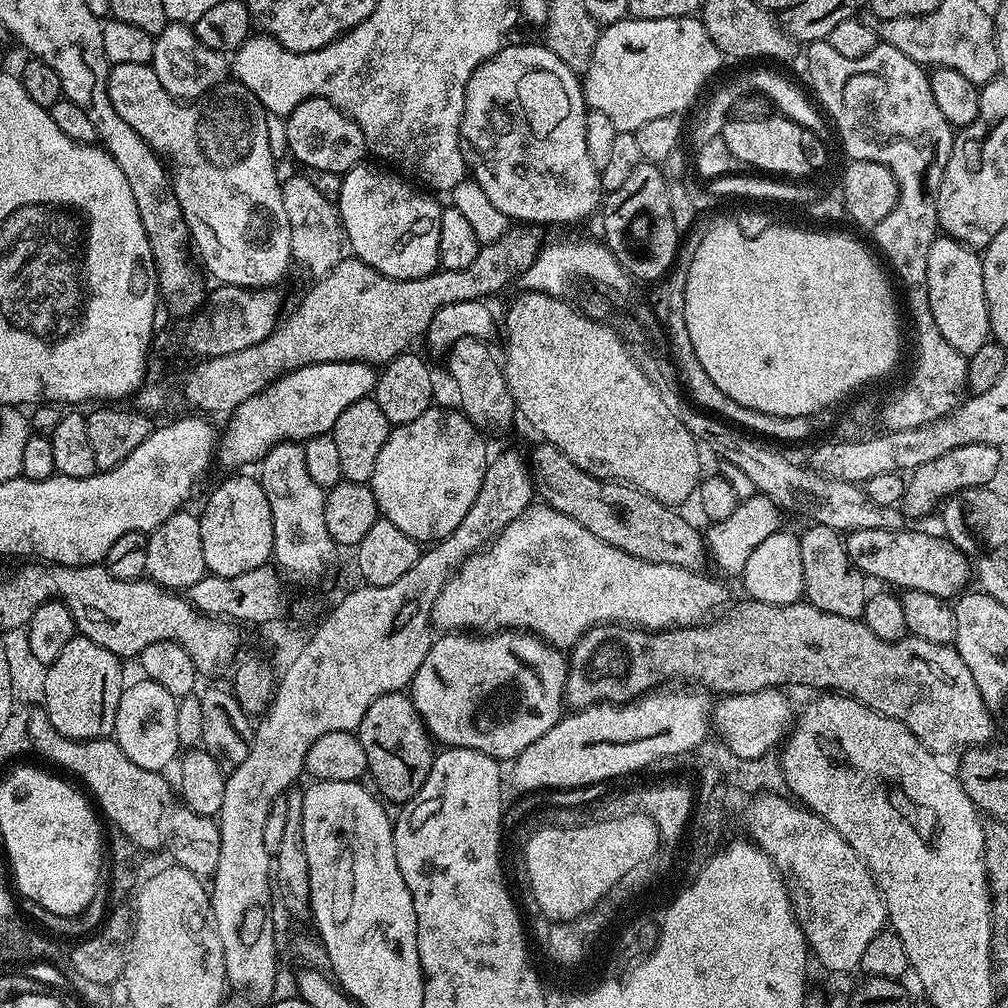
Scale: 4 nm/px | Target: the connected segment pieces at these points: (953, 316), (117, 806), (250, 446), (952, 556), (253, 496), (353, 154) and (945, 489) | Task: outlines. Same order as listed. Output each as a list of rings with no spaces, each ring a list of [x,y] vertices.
[[[937,235],[936,241],[930,246],[930,258],[926,258],[926,287],[930,314],[934,314],[934,326],[942,330],[942,338],[954,346],[963,356],[970,357],[990,340],[990,310],[986,302],[986,286],[982,278],[982,256],[975,248],[958,242],[953,236]]]
[[[40,710],[31,713],[28,732],[33,749],[37,748],[50,763],[73,772],[94,800],[96,795],[95,803],[98,808],[100,803],[101,808],[99,811],[104,811],[108,815],[109,822],[113,824],[111,827],[115,831],[126,834],[126,838],[130,838],[130,842],[134,842],[141,850],[156,848],[159,844],[161,847],[166,836],[166,809],[173,803],[172,796],[174,800],[174,788],[173,785],[172,788],[168,785],[167,775],[142,770],[142,766],[134,766],[134,762],[130,762],[130,758],[126,758],[123,750],[116,745],[115,739],[81,742],[66,738]]]
[[[343,360],[342,362],[322,362],[321,364],[307,364],[296,368],[292,372],[285,372],[264,389],[263,392],[246,398],[227,417],[228,425],[224,432],[219,433],[218,447],[215,459],[218,464],[228,470],[244,470],[247,464],[255,465],[264,459],[264,455],[276,444],[285,442],[303,442],[315,436],[327,436],[331,433],[334,422],[354,402],[367,400],[376,391],[376,378],[378,372],[371,364],[364,364],[360,360]]]
[[[854,529],[847,533],[844,548],[854,567],[863,572],[865,577],[872,579],[873,576],[876,580],[885,580],[886,583],[893,584],[888,585],[893,589],[900,588],[896,590],[925,592],[931,596],[952,598],[965,587],[963,584],[970,580],[970,561],[955,548],[951,540],[940,534],[931,536],[928,532],[912,530],[895,532]]]
[[[232,474],[208,496],[204,512],[199,513],[202,530],[202,554],[206,558],[206,569],[214,576],[237,576],[246,574],[246,570],[265,567],[273,559],[274,522],[270,518],[270,502],[266,502],[266,490],[262,490],[255,475]]]
[[[315,96],[302,102],[287,116],[286,142],[288,156],[305,164],[312,172],[338,172],[345,174],[365,159],[368,143],[362,130],[338,106],[334,106],[324,96]]]
[[[967,444],[958,446],[954,450],[946,450],[942,458],[934,458],[934,462],[926,462],[918,466],[907,477],[904,485],[904,499],[902,509],[905,516],[924,516],[927,512],[937,511],[938,506],[956,493],[967,488],[982,488],[991,485],[1000,468],[1001,449],[989,444]]]

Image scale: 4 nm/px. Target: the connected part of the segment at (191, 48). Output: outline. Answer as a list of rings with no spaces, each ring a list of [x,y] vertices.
[[[170,22],[154,38],[152,69],[158,74],[158,82],[176,100],[191,102],[207,96],[212,89],[225,83],[230,76],[230,60],[218,50],[210,50],[196,36],[195,27]]]

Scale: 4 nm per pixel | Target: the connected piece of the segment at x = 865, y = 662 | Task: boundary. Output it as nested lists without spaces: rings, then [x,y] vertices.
[[[747,598],[741,600],[741,604],[734,605],[735,603],[733,603],[723,614],[717,615],[702,624],[692,624],[688,628],[665,628],[658,632],[650,632],[646,628],[634,628],[627,624],[599,624],[594,626],[586,634],[582,634],[579,642],[573,644],[570,649],[568,677],[564,687],[565,705],[569,709],[579,710],[581,708],[591,708],[594,704],[631,704],[639,700],[640,697],[648,695],[649,692],[659,689],[661,686],[671,685],[673,682],[683,682],[688,686],[699,686],[709,693],[720,692],[716,694],[731,694],[734,696],[750,694],[763,688],[780,688],[785,686],[784,684],[805,684],[808,688],[820,688],[816,690],[827,690],[832,694],[853,696],[855,700],[861,700],[867,708],[873,708],[884,716],[902,722],[910,730],[910,734],[914,734],[929,750],[937,754],[952,752],[955,748],[967,750],[984,746],[991,741],[988,739],[992,736],[994,717],[982,702],[982,694],[978,694],[978,686],[974,686],[974,674],[970,674],[970,670],[966,670],[966,662],[962,662],[962,658],[956,653],[955,647],[946,644],[931,644],[922,638],[910,635],[905,635],[903,640],[883,640],[878,638],[878,634],[874,634],[874,630],[870,630],[870,626],[864,624],[863,619],[838,618],[838,614],[826,614],[807,602],[767,604],[766,602],[758,602]]]

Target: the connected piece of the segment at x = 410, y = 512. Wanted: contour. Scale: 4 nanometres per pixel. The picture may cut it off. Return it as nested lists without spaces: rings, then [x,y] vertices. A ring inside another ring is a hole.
[[[433,406],[414,422],[395,425],[378,453],[370,481],[381,517],[424,546],[445,540],[466,518],[490,461],[481,429],[453,408]]]

